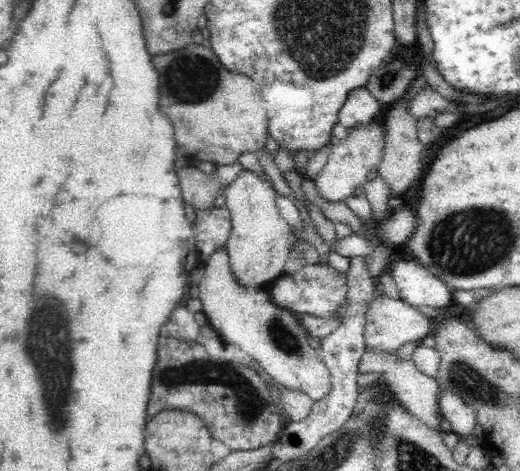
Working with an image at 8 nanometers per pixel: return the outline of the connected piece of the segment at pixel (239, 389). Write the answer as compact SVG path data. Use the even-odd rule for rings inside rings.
M166 334L159 337L147 418L164 410L189 411L202 418L213 440L224 443L231 451L252 451L279 440L285 424L277 406L256 371L208 355L206 347L196 339L186 341Z

